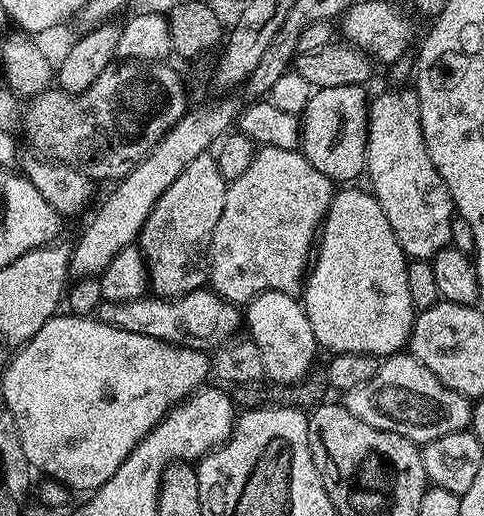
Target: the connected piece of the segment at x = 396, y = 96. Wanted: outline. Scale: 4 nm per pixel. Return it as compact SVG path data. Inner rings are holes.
M414 89L391 90L388 94L374 95L367 116L367 168L366 177L371 177L370 189L375 199L381 204L385 216L389 220L389 228L393 228L393 236L397 236L397 244L401 244L404 254L411 260L430 260L437 252L441 252L451 241L451 219L457 211L449 196L449 188L445 188L445 180L441 180L441 172L433 168L433 160L429 160L429 152L425 148L425 136L421 132L421 112L419 111L419 95Z

